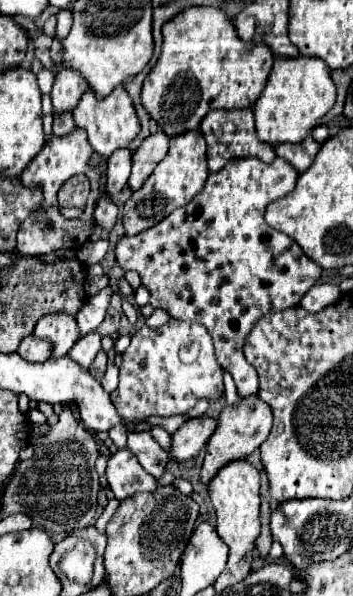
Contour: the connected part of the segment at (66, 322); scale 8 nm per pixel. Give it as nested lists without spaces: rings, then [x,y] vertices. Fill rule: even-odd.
[[[43,315],[43,319],[37,321],[33,335],[51,339],[55,343],[53,357],[63,357],[79,339],[79,325],[73,315]]]

